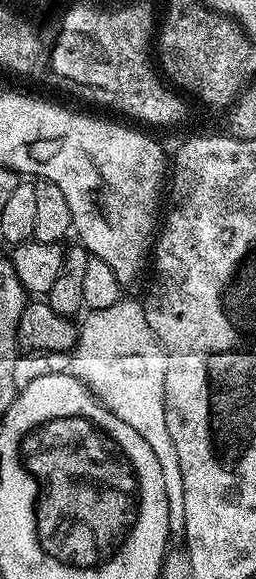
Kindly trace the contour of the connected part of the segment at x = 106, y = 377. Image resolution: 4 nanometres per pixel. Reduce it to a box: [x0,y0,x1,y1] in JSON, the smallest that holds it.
[72,297,185,532]

